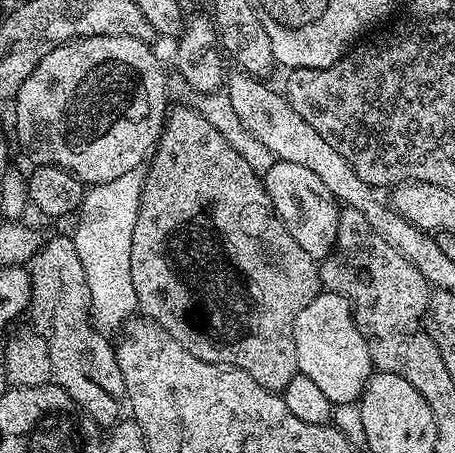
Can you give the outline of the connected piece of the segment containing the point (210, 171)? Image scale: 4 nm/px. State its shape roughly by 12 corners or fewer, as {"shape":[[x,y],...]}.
{"shape":[[167,112],[139,314],[282,393],[320,268],[246,157]]}

